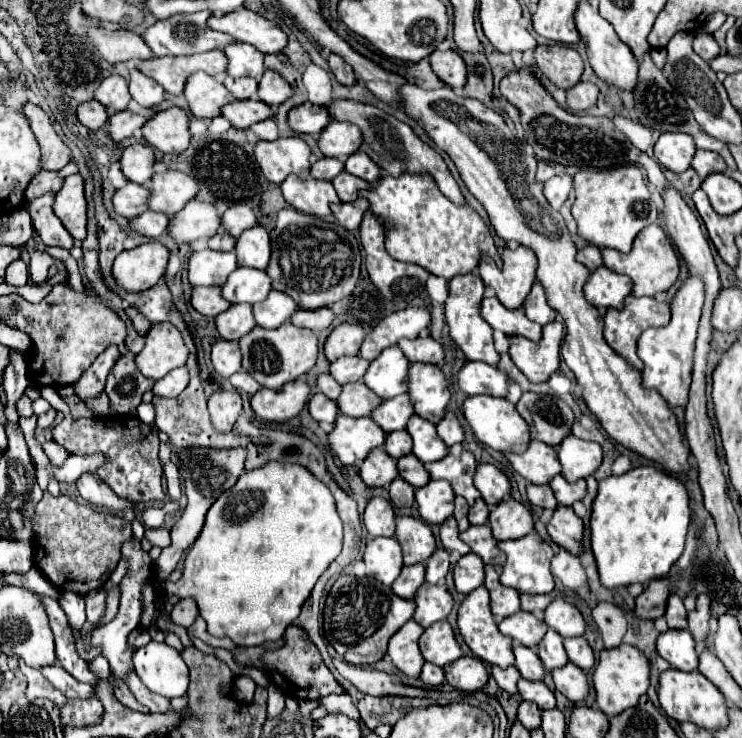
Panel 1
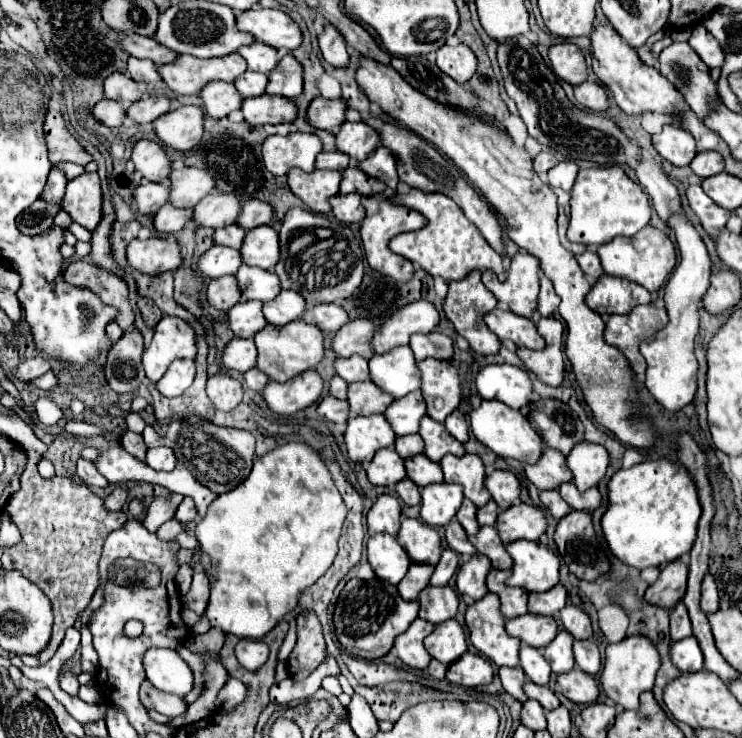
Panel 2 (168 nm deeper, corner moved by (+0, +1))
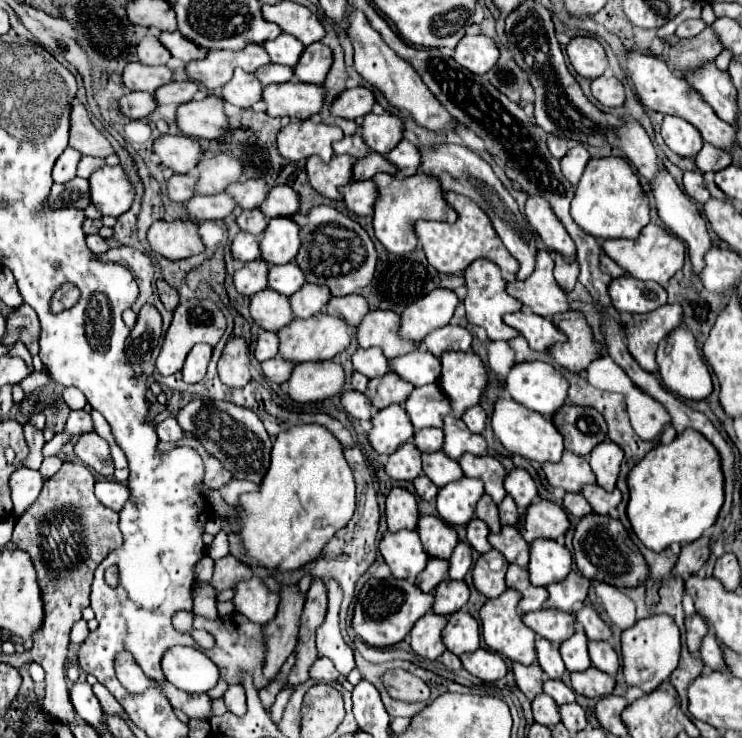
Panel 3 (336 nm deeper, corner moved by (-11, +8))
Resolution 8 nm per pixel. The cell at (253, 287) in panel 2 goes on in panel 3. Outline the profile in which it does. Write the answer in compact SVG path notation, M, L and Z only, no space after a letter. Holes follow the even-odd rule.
M291 261L285 265L273 265L269 269L267 275L267 283L273 291L281 293L281 295L293 295L303 283L305 283L305 275L303 271Z

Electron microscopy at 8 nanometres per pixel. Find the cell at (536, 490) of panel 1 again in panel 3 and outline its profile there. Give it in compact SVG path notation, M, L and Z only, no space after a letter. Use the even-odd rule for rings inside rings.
M565 493L565 499L563 499L563 505L569 513L573 513L577 519L591 513L591 505L585 501L585 497L581 493Z

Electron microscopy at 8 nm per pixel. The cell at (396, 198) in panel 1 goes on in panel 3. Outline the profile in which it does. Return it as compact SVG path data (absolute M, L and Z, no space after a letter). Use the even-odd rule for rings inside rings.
M445 193L445 201L457 211L459 219L455 223L441 223L441 221L419 220L415 223L415 235L421 241L421 247L427 255L427 261L439 271L439 273L461 273L465 267L469 267L475 259L489 259L495 265L501 267L501 271L517 273L519 263L511 257L511 253L505 249L501 239L497 237L489 217L483 213L479 205L475 205L471 199L459 195L459 193Z

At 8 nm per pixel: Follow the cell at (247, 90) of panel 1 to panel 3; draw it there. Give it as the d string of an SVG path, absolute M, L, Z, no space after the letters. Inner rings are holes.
M269 63L265 67L259 67L255 71L255 77L261 81L263 87L271 85L271 83L285 83L285 81L291 81L293 79L293 69L291 67L283 67L283 65L275 65L275 63Z

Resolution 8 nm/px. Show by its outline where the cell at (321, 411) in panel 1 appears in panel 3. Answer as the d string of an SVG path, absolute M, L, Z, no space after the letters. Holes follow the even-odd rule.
M347 391L341 395L343 409L355 419L371 419L371 401L359 391Z

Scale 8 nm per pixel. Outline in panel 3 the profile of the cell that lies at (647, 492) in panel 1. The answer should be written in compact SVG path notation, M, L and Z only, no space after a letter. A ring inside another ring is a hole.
M683 431L671 443L653 447L629 473L629 505L627 517L637 539L651 551L665 551L673 543L685 545L697 541L717 519L717 513L723 505L723 473L719 465L719 453L715 447L697 431Z

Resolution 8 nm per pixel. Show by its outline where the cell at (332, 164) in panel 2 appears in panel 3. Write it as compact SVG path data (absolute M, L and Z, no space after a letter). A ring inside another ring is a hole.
M351 135L351 137L343 137L339 143L335 143L333 151L337 155L347 153L347 155L353 155L355 159L363 159L369 153L369 147L363 143L361 135Z

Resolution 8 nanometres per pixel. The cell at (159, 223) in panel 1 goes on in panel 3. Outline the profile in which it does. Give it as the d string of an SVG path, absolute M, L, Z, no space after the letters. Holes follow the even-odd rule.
M193 195L187 203L187 213L191 221L207 221L207 219L225 219L229 213L235 211L235 201L227 195L211 195L211 197L203 197L203 195Z

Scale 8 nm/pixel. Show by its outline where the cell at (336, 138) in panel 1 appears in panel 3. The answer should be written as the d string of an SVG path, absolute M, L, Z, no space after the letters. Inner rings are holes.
M367 113L361 123L361 137L375 153L387 155L401 141L403 121L391 113Z

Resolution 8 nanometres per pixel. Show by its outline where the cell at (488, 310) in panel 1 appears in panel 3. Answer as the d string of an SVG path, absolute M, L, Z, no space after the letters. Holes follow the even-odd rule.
M527 311L507 313L503 321L509 327L517 329L529 341L531 349L535 351L547 351L549 345L557 341L565 341L565 335L549 319L535 315L535 313L527 313Z

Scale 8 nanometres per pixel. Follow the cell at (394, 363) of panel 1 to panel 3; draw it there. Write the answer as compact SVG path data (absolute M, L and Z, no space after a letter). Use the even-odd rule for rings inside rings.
M423 343L415 351L391 359L389 365L391 365L393 373L397 373L401 379L409 381L415 387L435 383L441 373L439 359L435 355L431 355L427 351L427 347L423 347Z

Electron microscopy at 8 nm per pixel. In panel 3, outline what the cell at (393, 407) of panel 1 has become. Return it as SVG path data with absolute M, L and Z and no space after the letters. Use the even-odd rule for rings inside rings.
M431 383L413 389L413 393L405 401L405 411L411 417L415 429L441 427L443 417L451 413L451 405L439 385Z

